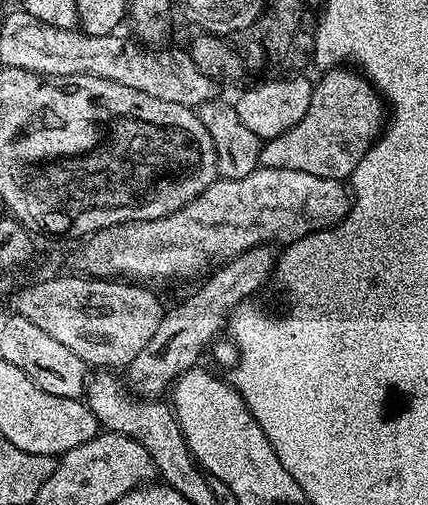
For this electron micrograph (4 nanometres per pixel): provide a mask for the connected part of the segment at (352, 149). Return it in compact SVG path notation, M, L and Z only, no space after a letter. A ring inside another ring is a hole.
M337 66L327 69L323 73L324 76L318 79L312 85L312 97L310 98L310 106L306 109L306 115L302 117L302 122L298 122L298 126L290 126L290 130L286 130L286 134L278 134L278 138L267 141L260 150L260 167L261 168L277 168L278 170L302 170L302 174L318 174L318 178L326 178L327 180L343 180L347 181L351 177L352 171L358 166L358 162L362 162L362 158L370 150L370 146L376 143L376 139L380 136L382 129L386 124L386 105L379 92L372 87L372 83L368 81L359 71L353 70L348 66Z

